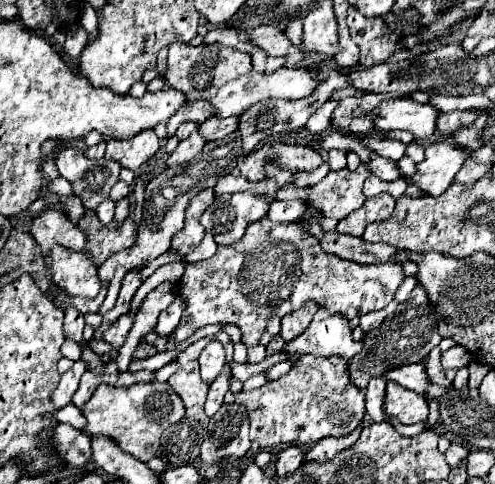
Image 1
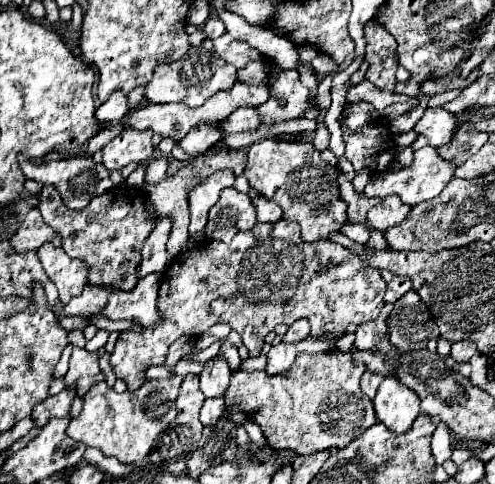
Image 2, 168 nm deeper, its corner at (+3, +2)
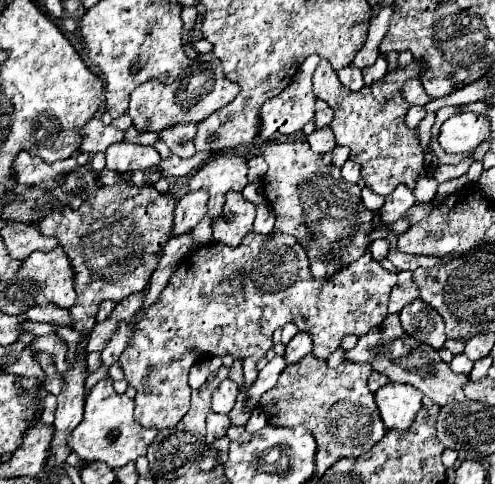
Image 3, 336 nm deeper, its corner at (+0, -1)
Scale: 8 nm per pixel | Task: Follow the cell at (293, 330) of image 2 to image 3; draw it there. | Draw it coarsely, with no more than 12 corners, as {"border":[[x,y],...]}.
{"border":[[297,334],[285,348],[285,362],[311,354],[311,336]]}

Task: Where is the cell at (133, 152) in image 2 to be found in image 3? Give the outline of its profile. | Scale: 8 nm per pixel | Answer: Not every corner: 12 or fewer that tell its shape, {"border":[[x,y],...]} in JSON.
{"border":[[113,144],[105,152],[115,172],[147,170],[161,162],[153,146]]}

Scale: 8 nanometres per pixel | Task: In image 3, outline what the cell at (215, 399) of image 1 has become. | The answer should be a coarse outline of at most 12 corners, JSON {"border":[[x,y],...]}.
{"border":[[209,412],[207,442],[227,434],[231,420],[227,414]]}

